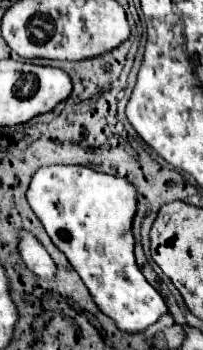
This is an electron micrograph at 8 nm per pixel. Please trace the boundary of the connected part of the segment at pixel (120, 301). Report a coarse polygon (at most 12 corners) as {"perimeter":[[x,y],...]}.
{"perimeter":[[44,166],[28,202],[98,308],[142,332],[168,306],[134,258],[136,188]]}

